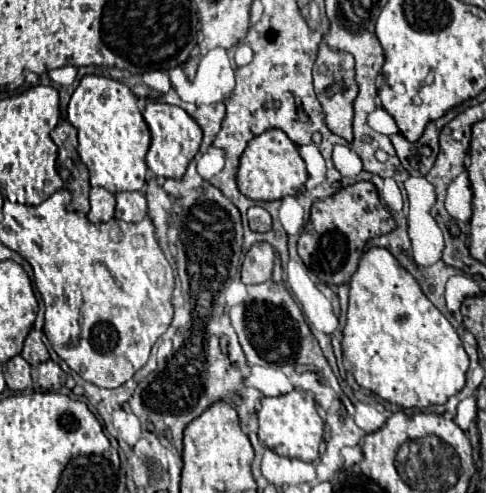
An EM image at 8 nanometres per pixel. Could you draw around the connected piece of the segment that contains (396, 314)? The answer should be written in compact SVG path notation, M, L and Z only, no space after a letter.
M371 248L365 252L359 260L357 272L349 282L349 312L341 346L355 382L385 402L401 408L427 408L433 404L445 404L465 386L469 356L463 350L459 334L423 294L417 280L385 248Z

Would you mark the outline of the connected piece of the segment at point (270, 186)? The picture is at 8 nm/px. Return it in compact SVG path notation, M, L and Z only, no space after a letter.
M267 130L247 144L239 162L237 186L241 194L251 200L281 200L285 196L295 196L305 186L307 178L309 174L299 156L297 144L293 144L281 130Z

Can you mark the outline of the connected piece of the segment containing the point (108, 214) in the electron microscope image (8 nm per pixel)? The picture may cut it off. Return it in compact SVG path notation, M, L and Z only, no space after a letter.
M91 188L89 202L91 202L91 210L87 214L89 222L101 224L101 222L107 222L107 220L113 218L115 196L109 190L105 190L105 188Z

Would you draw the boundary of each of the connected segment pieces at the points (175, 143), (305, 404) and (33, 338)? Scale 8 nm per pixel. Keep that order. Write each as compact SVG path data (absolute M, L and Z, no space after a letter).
M149 102L143 110L143 118L151 130L151 148L147 152L147 166L155 176L161 178L175 178L179 180L193 156L199 152L201 146L201 128L199 124L179 106Z
M293 390L285 396L277 398L263 398L261 410L257 412L259 416L259 440L279 456L287 458L299 458L305 462L313 462L319 456L319 446L323 442L323 428L325 422L317 412L317 404L311 394Z
M31 330L31 332L29 332L21 356L23 356L33 368L39 366L41 362L49 360L49 350L47 350L47 346L45 346L43 340L41 340L41 332L37 332L37 330Z

